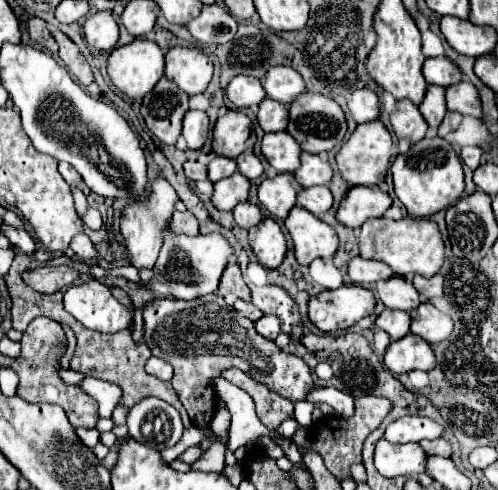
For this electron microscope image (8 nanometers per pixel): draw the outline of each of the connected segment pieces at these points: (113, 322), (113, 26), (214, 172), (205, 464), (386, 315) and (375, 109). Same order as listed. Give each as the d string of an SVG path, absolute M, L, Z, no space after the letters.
M97 279L71 287L65 293L65 309L85 327L101 333L117 333L129 327L133 311L125 309Z
M97 11L87 17L83 29L87 43L99 51L111 51L119 41L119 25L109 11Z
M217 155L211 163L209 163L209 179L213 183L217 183L219 179L223 177L229 177L237 171L237 161L235 159L229 159L229 157L223 157L223 155Z
M213 435L209 439L211 439L211 447L203 453L203 457L197 463L193 463L193 469L221 473L223 467L225 467L225 445L215 441Z
M385 309L379 317L377 317L377 325L381 329L385 329L393 341L405 337L409 333L409 325L411 325L411 317L407 311L391 311Z
M357 89L349 99L351 115L357 123L367 123L379 117L379 95L371 89Z

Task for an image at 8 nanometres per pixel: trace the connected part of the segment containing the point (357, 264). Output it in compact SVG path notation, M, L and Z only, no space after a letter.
M355 257L349 263L349 279L359 285L373 285L381 279L393 277L393 269L389 269L385 263L367 261L363 257Z

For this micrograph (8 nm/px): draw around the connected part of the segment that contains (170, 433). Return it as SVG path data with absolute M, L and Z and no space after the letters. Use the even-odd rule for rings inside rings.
M147 397L145 401L137 403L127 415L127 427L129 435L135 441L149 445L157 451L175 445L183 433L183 423L177 409L157 397ZM149 415L153 417L149 419ZM149 421L153 423L153 429L151 433L145 433L143 425Z

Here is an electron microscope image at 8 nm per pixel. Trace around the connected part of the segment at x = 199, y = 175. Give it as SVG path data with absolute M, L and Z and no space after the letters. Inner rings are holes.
M187 161L185 163L185 175L193 181L205 181L207 179L207 165L197 163L197 161Z

